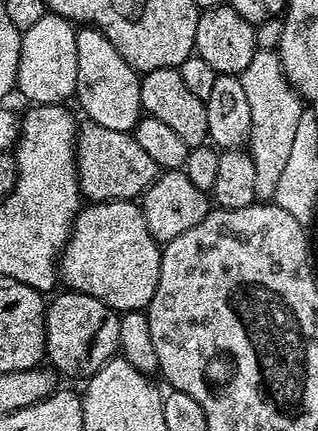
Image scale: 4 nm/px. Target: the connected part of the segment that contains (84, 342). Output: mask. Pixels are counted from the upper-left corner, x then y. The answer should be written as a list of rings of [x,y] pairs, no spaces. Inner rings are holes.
[[[57,292],[47,302],[44,310],[46,361],[57,374],[65,373],[68,377],[87,379],[93,377],[107,361],[117,356],[120,348],[118,327],[121,314],[106,303],[94,299],[94,295],[63,292]]]

